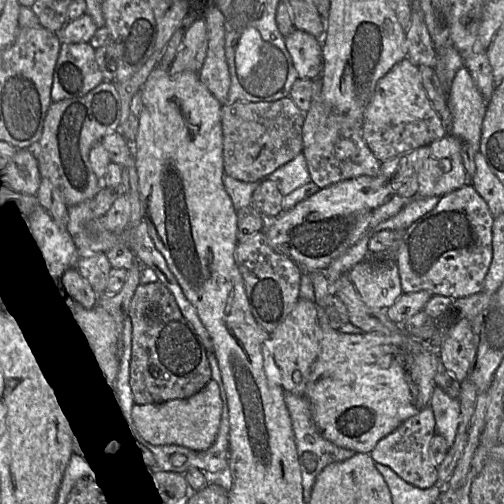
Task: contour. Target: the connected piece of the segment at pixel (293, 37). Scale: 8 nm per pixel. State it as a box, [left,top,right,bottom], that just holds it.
[285,29,322,79]

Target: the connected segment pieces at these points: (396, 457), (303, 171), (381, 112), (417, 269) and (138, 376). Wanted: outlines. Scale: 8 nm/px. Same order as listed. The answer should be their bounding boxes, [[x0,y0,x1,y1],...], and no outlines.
[[370,406,438,489],[265,153,312,197],[362,57,446,162],[396,183,494,300],[128,282,212,403]]

